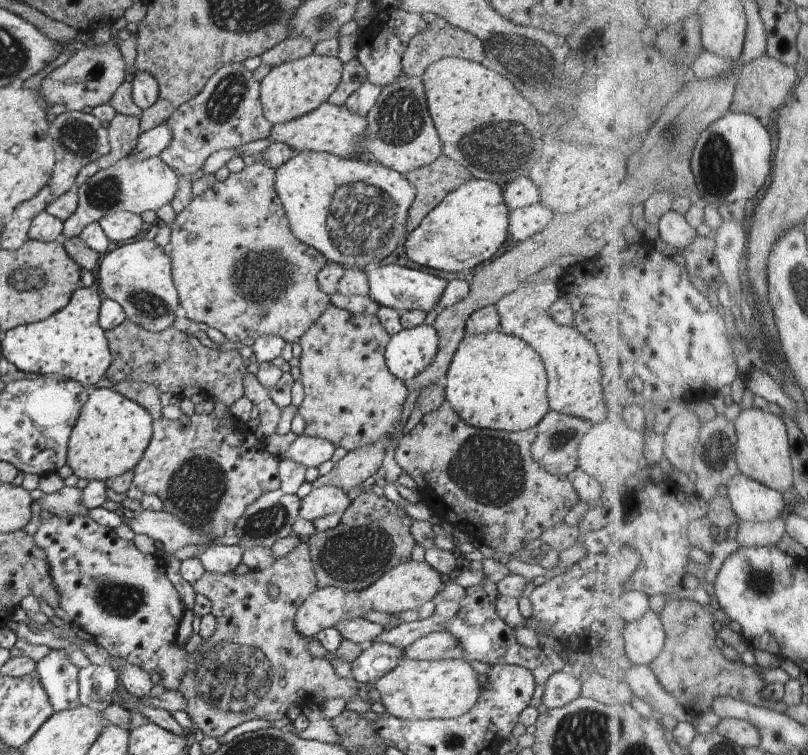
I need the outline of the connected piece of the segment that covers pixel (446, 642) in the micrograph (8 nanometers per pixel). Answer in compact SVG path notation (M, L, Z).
M448 631L433 632L420 638L404 649L404 657L428 661L465 659L462 644Z

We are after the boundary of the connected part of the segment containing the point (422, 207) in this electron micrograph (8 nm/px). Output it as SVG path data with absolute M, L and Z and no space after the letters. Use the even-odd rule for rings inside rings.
M444 156L433 160L428 166L407 171L406 178L416 188L416 200L412 202L406 219L408 233L420 226L428 212L432 212L452 190L475 179L472 170L454 164Z

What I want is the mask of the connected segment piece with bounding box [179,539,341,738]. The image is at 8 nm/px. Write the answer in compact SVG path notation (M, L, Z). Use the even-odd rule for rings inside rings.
M302 539L301 543L298 544L291 553L288 553L286 556L276 560L276 562L274 562L274 566L266 568L264 572L251 570L243 575L236 572L228 574L212 574L210 572L205 572L204 576L201 576L193 584L193 588L196 593L204 594L204 596L212 602L211 613L216 618L216 632L212 634L212 638L210 638L210 640L203 642L202 646L200 646L200 650L196 650L196 652L191 654L190 658L188 658L188 670L186 670L184 678L182 678L182 684L180 684L179 688L180 692L184 692L186 702L188 702L188 704L186 704L185 712L188 713L199 737L212 736L212 738L218 738L218 736L226 734L230 728L234 728L234 726L238 726L238 724L242 724L242 722L246 722L247 720L252 720L254 718L262 718L270 722L274 722L274 720L282 720L282 718L286 716L286 712L290 706L296 704L296 702L304 701L307 696L312 697L312 694L320 697L322 701L333 700L338 696L338 694L336 694L336 690L338 690L341 676L338 675L338 673L336 673L336 669L331 664L328 664L324 659L312 656L308 650L309 638L302 636L302 634L296 630L296 614L298 614L298 608L300 608L301 604L304 604L304 601L308 596L312 596L312 594L318 590L316 574L314 574L314 564L312 564L310 550L305 539ZM270 584L278 586L278 596L276 596L276 598L272 598L272 596L270 596L270 592L268 592L268 586L270 586Z

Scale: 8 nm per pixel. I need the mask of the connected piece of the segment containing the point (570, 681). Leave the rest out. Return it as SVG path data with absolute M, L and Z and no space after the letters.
M572 669L552 674L544 686L544 704L547 708L564 706L581 696L582 678Z

